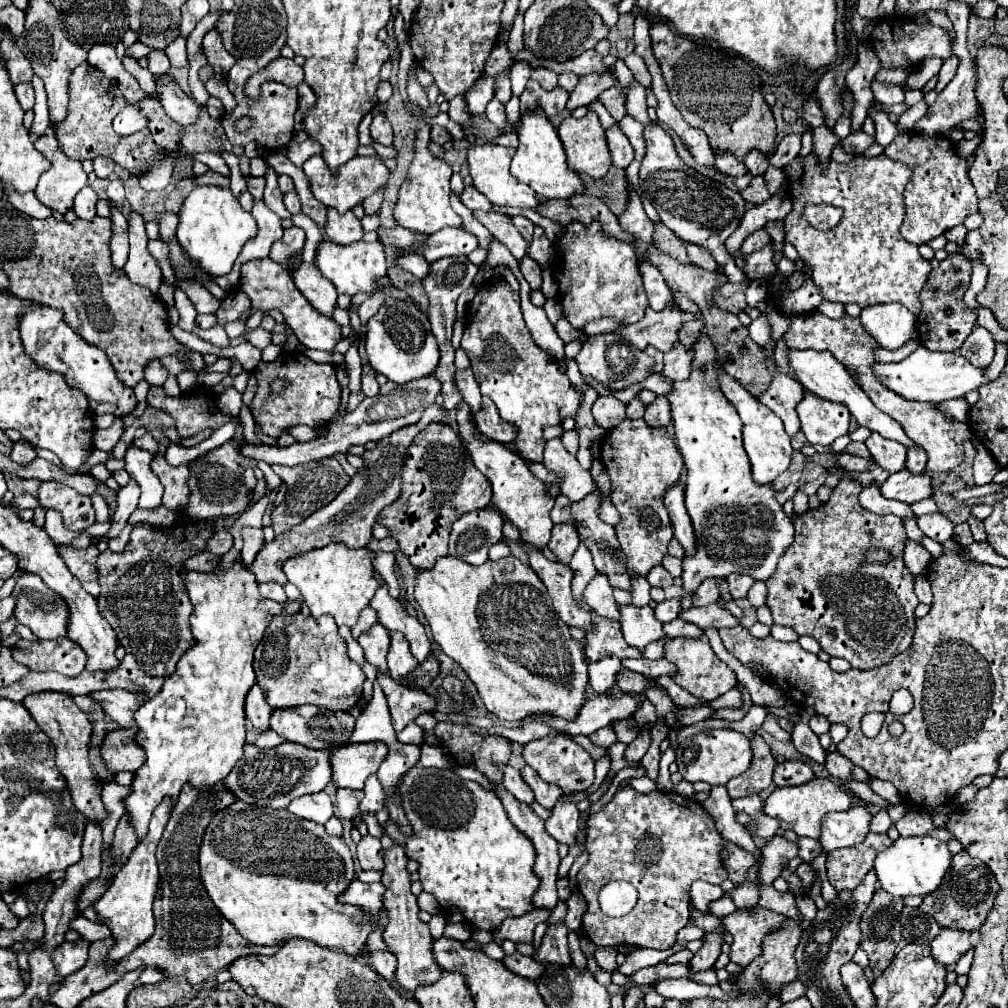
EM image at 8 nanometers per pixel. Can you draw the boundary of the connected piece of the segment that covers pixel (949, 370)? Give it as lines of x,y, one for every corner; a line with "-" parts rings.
919,345
915,353
911,353
907,359
899,361
899,363
873,365
873,371
875,371
877,379
885,387
893,389
897,395
901,395
905,399
913,399
913,401
931,401
931,403
965,397
967,391
979,389
981,385
989,383
989,379
985,377
985,369
977,369
961,353
931,351
931,349
925,349
923,345

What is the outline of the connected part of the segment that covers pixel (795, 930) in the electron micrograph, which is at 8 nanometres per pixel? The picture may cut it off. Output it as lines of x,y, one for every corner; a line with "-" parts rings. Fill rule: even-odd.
785,919
785,925
781,925
781,929
777,929
777,933
769,933
769,937
765,937
765,945
761,949
761,957
757,957
755,961
751,961
745,971
739,977
739,989
745,991
749,987
767,987
773,995
779,995
781,985
795,981
797,979
797,965
795,965
795,947
801,939
801,923
795,919

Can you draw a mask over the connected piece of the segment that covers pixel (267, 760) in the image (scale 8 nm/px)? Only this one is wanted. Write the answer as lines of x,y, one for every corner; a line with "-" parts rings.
245,743
245,753
225,777
225,787
241,801
285,809
295,797
317,793
327,787
331,781
331,765
327,751
313,751
301,743
281,743
273,749
261,749
255,743

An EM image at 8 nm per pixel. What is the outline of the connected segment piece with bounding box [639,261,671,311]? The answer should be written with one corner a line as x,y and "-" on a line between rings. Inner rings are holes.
645,261
645,265
641,265
639,269
641,277
643,277
643,285
645,285
645,293
649,297
649,303
655,311
665,309
667,301
671,299
671,289
667,287
665,279
661,277
659,269
653,267
649,261

